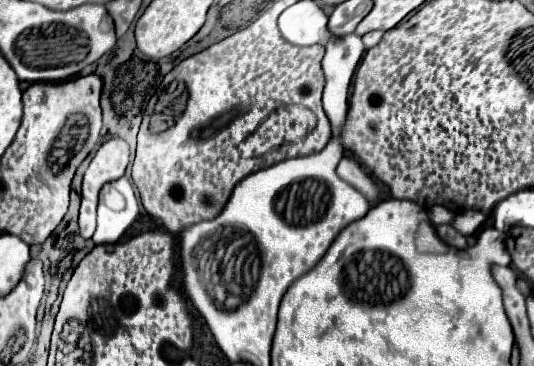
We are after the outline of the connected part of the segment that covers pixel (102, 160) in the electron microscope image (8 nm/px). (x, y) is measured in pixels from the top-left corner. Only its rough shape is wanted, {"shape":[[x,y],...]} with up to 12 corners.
{"shape":[[107,140],[91,160],[81,192],[79,234],[97,228],[103,184],[125,174],[129,144]]}

